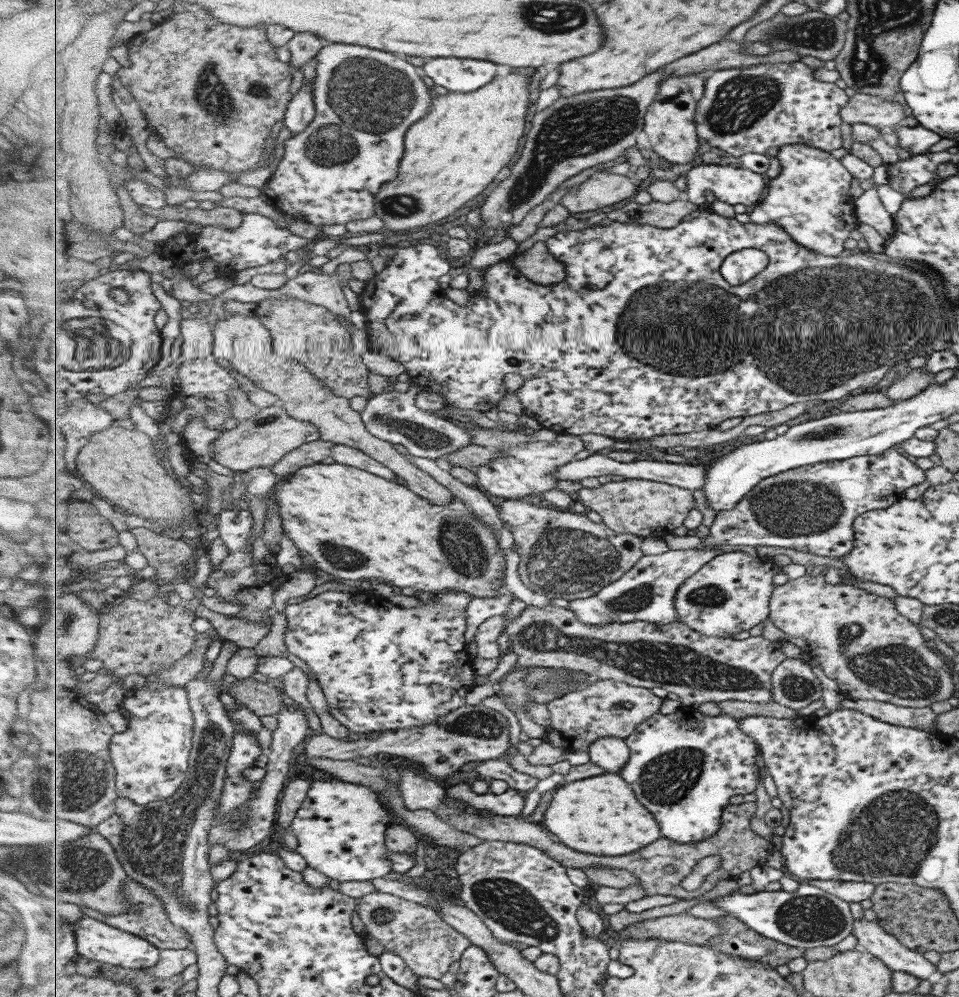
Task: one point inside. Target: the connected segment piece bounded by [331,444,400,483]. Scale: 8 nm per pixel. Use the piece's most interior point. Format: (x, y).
(342, 454)

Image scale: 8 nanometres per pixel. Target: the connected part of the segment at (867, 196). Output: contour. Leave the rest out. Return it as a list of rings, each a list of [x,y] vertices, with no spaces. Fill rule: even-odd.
[[[871,187],[855,200],[855,213],[858,222],[874,228],[885,239],[893,232],[892,215],[883,209],[875,188]]]

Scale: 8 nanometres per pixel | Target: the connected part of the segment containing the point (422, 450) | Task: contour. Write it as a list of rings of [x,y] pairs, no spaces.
[[[413,385],[407,392],[387,390],[386,393],[369,399],[366,409],[362,412],[362,421],[373,436],[403,445],[408,448],[407,453],[421,458],[439,459],[449,453],[461,450],[472,443],[472,436],[461,424],[446,419],[439,413],[421,410],[415,404],[421,386]]]

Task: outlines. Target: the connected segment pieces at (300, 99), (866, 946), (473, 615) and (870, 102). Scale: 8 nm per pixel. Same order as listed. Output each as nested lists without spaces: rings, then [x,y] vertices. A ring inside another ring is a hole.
[[[314,79],[307,86],[298,90],[289,103],[284,124],[293,135],[302,133],[316,118],[316,104],[314,100]]]
[[[855,919],[852,921],[850,933],[857,939],[855,950],[871,954],[895,972],[906,972],[921,981],[927,980],[929,974],[936,971],[934,964],[923,958],[921,953],[902,946],[876,920]]]
[[[504,592],[498,597],[475,597],[472,599],[472,604],[467,609],[468,618],[468,634],[466,634],[466,641],[469,643],[475,638],[478,633],[478,628],[487,619],[493,616],[505,615],[509,611],[509,604],[513,602],[513,594]]]
[[[855,93],[840,112],[842,122],[868,124],[879,130],[893,128],[903,116],[903,109],[896,101],[888,101],[878,96]]]

